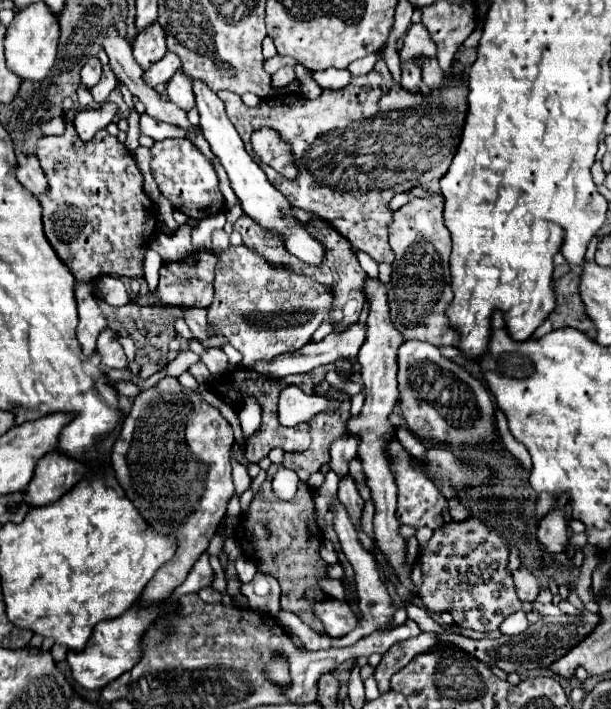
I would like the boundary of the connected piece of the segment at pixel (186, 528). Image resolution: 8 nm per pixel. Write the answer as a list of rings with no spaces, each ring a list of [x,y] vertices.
[[[165,377],[155,387],[145,389],[135,397],[133,409],[123,423],[123,431],[113,445],[111,465],[127,497],[139,509],[143,519],[147,519],[151,529],[163,535],[175,535],[179,541],[175,557],[169,563],[165,563],[147,583],[141,595],[145,603],[155,603],[161,601],[163,597],[169,597],[173,589],[185,581],[191,567],[195,565],[199,555],[205,553],[211,537],[217,533],[217,527],[225,517],[227,503],[233,497],[231,479],[233,441],[235,441],[233,429],[229,421],[219,413],[219,409],[209,405],[199,393],[185,389],[175,377]]]

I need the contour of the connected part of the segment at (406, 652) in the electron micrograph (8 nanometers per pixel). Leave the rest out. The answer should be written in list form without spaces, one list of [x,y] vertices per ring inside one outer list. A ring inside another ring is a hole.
[[[421,633],[413,639],[407,639],[407,641],[401,641],[401,643],[395,643],[381,659],[381,663],[377,665],[375,669],[375,679],[377,679],[377,685],[379,685],[379,691],[385,693],[389,687],[389,681],[393,677],[395,671],[403,669],[415,655],[427,651],[431,645],[435,645],[435,633]]]

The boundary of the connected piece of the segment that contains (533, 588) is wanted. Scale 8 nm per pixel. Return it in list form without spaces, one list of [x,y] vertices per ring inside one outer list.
[[[519,567],[513,571],[513,581],[515,581],[515,591],[519,599],[533,603],[539,593],[539,579],[535,577],[535,573],[527,567]]]

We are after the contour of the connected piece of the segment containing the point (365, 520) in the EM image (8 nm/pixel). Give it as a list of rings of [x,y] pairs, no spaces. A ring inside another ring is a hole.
[[[365,501],[365,509],[363,509],[363,517],[361,517],[361,527],[365,527],[365,531],[369,531],[369,535],[373,537],[373,503]]]

